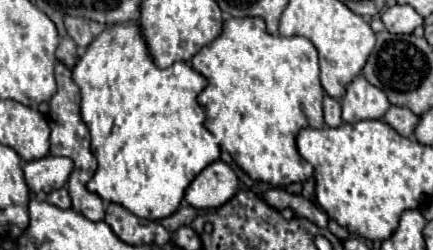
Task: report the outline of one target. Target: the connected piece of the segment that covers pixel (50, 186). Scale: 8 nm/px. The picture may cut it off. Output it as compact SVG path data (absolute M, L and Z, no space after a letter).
M44 156L40 160L32 160L24 164L24 176L30 190L36 192L52 192L62 188L68 182L72 172L72 160L64 156Z

